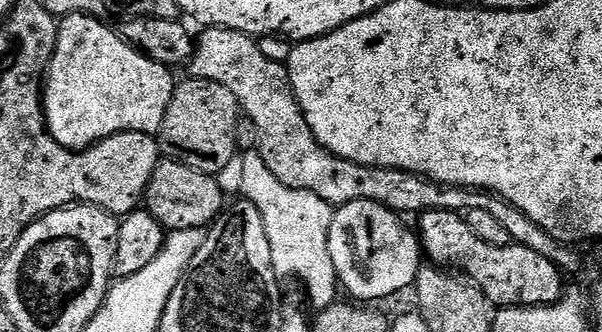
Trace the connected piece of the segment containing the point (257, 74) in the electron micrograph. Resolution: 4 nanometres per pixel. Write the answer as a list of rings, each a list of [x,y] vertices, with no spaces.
[[[209,28],[204,33],[202,38],[196,39],[193,58],[187,63],[188,73],[194,78],[215,80],[215,84],[231,88],[240,113],[259,128],[259,151],[267,168],[287,188],[314,193],[334,208],[355,200],[378,202],[398,216],[417,216],[426,210],[450,210],[459,215],[471,210],[488,212],[503,224],[503,228],[507,228],[512,243],[531,248],[531,252],[539,252],[539,256],[547,256],[547,260],[566,275],[580,272],[581,258],[573,251],[576,249],[572,245],[555,240],[555,236],[539,228],[535,220],[523,216],[519,208],[503,201],[498,194],[490,194],[488,190],[469,190],[465,186],[441,186],[406,170],[364,166],[335,156],[315,140],[289,83],[288,69],[282,63],[267,60],[267,56],[259,52],[254,35],[220,28]]]

